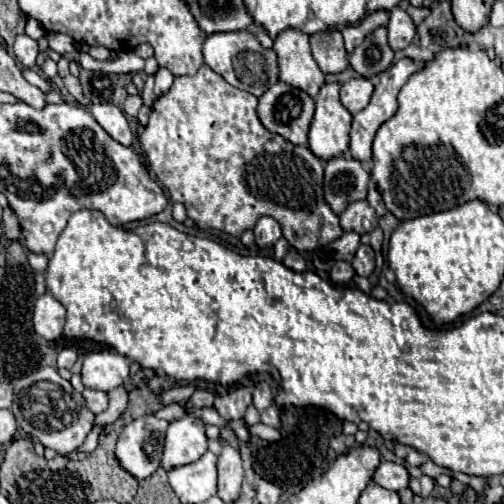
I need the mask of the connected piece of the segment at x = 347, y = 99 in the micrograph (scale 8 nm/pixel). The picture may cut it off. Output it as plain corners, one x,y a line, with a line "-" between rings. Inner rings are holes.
355,78
355,80
349,80
341,86
341,102
343,106
351,112
351,114
357,114
359,110
363,110
369,100
371,100
371,94
373,94
373,82
369,78

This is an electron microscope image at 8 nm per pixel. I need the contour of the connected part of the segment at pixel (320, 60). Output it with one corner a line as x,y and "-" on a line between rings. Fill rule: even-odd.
337,30
319,32
311,36
311,50
313,58
325,74
341,72
349,66
347,54
343,48
343,36

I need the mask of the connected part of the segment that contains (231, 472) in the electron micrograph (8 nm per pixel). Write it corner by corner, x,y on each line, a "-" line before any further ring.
221,440
221,454
217,460
217,470
219,470
219,492
217,496
223,498
225,502
237,500
241,482
243,482
243,466
241,466
241,456
235,446
231,446
227,440

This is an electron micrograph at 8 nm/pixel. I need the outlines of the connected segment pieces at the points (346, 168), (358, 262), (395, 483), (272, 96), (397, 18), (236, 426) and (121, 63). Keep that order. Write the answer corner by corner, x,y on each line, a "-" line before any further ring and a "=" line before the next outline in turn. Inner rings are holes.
337,156
325,162
323,198
335,214
341,214
351,202
367,198
369,174
361,162
349,156
=
361,244
353,258
353,266
355,266
355,272
359,276
367,276
373,272
375,268
375,254
371,246
366,244
=
381,462
379,468
375,470
375,476
373,476
373,482
387,488
387,490
405,490
409,488
409,480
411,480
411,474
407,472
407,466
405,464
397,464
397,462
=
283,82
267,88
257,106
257,116
261,124
269,132
283,136
297,146
307,144
313,112
315,102
303,90
291,88
=
393,8
389,14
389,44
393,50
403,50
411,44
415,36
415,24
403,8
=
232,420
230,421
230,425
241,442
249,440
250,433
244,420
=
133,50
131,52
121,52
115,58
109,58
105,62
93,60
93,56
81,52
79,56
79,64
85,70
93,70
93,72
115,72
115,74
123,74
123,72
139,72
145,66
145,60
139,58

